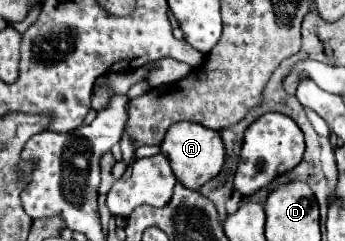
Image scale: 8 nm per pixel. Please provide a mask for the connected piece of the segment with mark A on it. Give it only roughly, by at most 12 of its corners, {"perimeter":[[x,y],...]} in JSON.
{"perimeter":[[173,124],[161,142],[177,180],[199,190],[227,158],[217,130]]}

